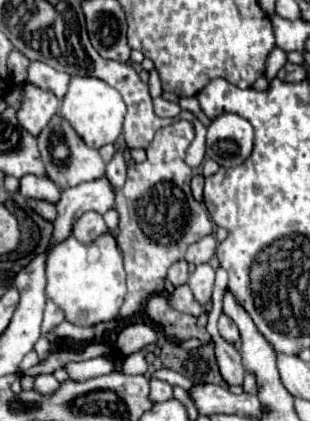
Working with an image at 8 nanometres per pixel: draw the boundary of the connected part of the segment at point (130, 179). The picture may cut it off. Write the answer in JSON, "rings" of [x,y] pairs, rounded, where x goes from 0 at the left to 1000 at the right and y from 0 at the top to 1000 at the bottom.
{"rings":[[[571,287],[539,302],[519,302],[474,349],[474,378],[461,387],[435,387],[429,397],[416,397],[410,430],[397,449],[384,449],[377,458],[371,496],[384,501],[390,515],[377,577],[384,591],[397,596],[403,648],[410,648],[410,701],[384,748],[358,762],[287,777],[255,777],[229,772],[223,762],[203,762],[145,796],[158,810],[184,805],[294,810],[332,796],[339,786],[371,781],[390,758],[461,734],[494,696],[532,691],[532,658],[545,634],[565,620],[597,615],[610,582],[687,553],[687,525],[668,506],[668,492],[629,477],[610,449],[623,401],[597,387],[597,363],[603,344],[616,344],[623,330],[629,330],[629,306],[616,287]]]}

